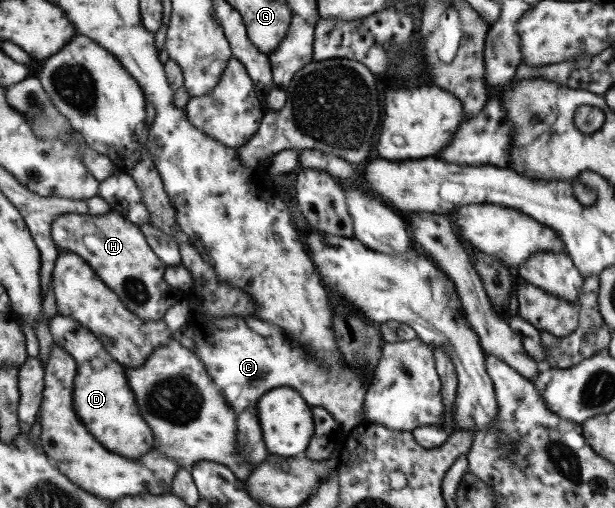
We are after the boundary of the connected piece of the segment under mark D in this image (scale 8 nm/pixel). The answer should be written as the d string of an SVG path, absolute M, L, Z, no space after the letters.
M56 313L47 326L55 344L75 361L76 375L71 395L78 419L86 423L90 435L94 435L94 439L98 439L98 443L102 443L110 453L126 459L142 457L153 446L152 432L138 413L133 393L126 382L124 367L106 353L95 335L74 319Z

